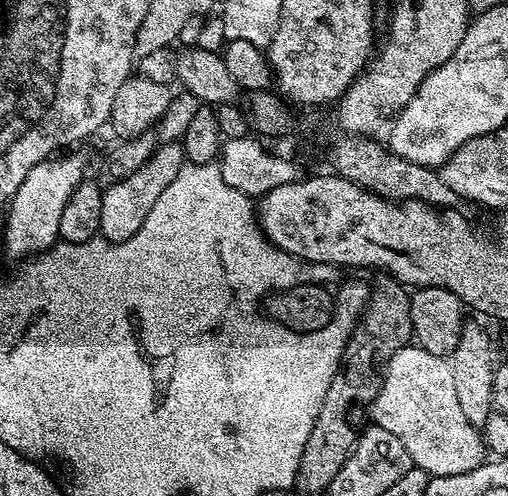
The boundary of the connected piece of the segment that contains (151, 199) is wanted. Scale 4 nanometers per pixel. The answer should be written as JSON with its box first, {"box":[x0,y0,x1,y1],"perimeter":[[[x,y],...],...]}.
{"box":[100,141,186,244],"perimeter":[[[181,141],[157,145],[154,154],[134,174],[109,183],[103,189],[102,213],[100,221],[101,237],[108,243],[121,244],[141,229],[142,223],[158,198],[164,196],[167,186],[177,178],[186,163],[184,145]]]}

